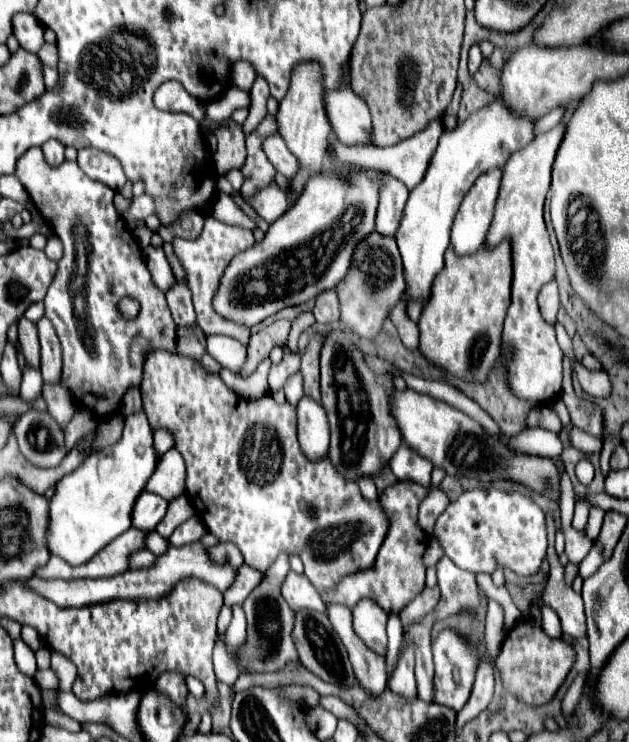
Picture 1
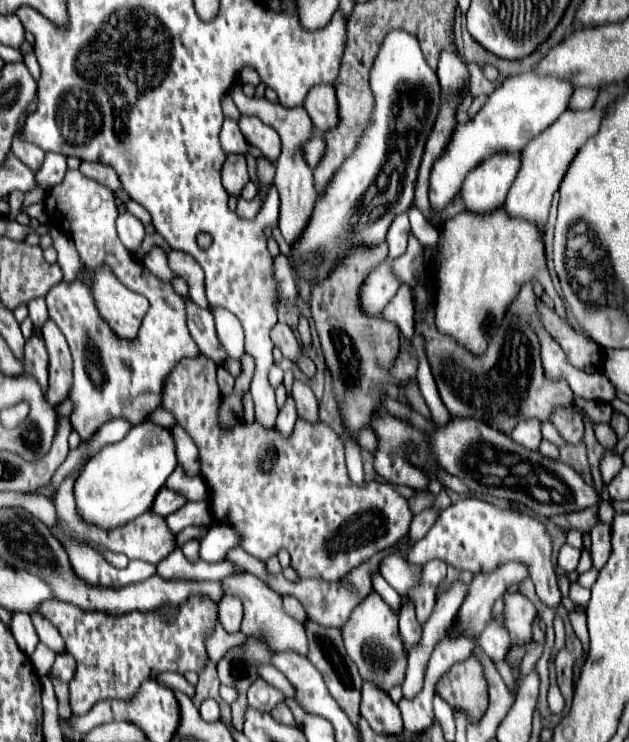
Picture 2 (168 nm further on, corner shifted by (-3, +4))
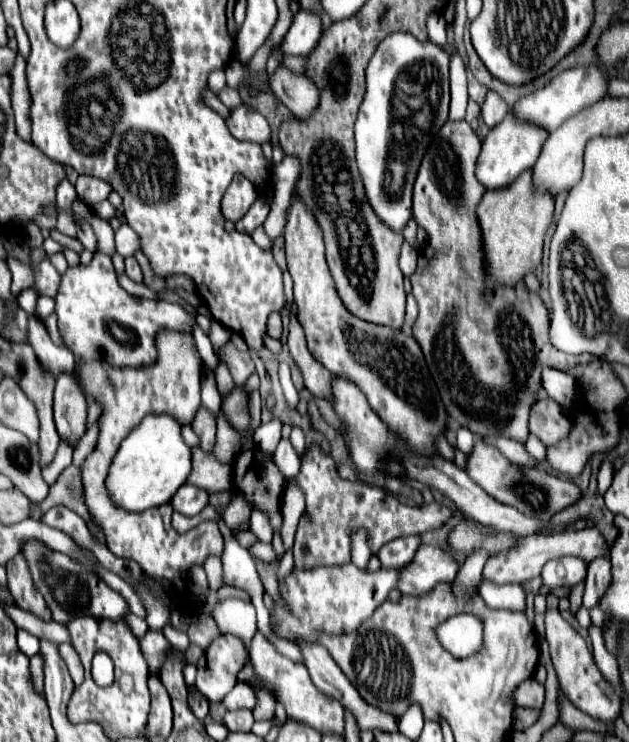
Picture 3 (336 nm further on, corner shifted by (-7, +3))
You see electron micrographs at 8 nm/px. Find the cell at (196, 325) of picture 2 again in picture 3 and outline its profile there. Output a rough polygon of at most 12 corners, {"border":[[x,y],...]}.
{"border":[[227,341],[219,359],[237,385],[255,371],[249,353]]}

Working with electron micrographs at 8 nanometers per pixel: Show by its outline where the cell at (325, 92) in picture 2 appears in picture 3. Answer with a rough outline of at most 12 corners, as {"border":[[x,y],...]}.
{"border":[[277,69],[275,97],[303,121],[319,107],[319,87],[305,75]]}

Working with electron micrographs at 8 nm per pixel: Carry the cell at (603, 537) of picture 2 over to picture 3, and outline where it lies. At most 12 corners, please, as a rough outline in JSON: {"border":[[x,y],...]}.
{"border":[[597,557],[587,571],[583,605],[595,607],[611,583],[609,557]]}

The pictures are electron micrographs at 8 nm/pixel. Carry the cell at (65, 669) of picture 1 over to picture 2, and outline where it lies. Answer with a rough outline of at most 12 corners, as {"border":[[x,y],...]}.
{"border":[[31,612],[39,640],[55,652],[65,652],[63,638],[39,612]]}

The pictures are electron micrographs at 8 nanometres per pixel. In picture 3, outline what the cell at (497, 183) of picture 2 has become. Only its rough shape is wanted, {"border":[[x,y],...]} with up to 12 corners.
{"border":[[511,113],[483,141],[477,179],[511,185],[531,169],[547,139]]}

